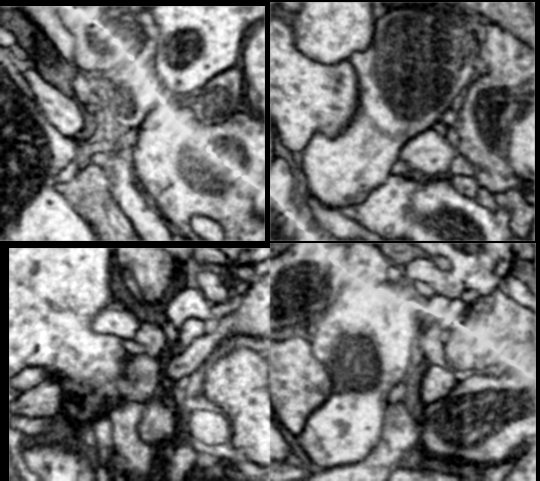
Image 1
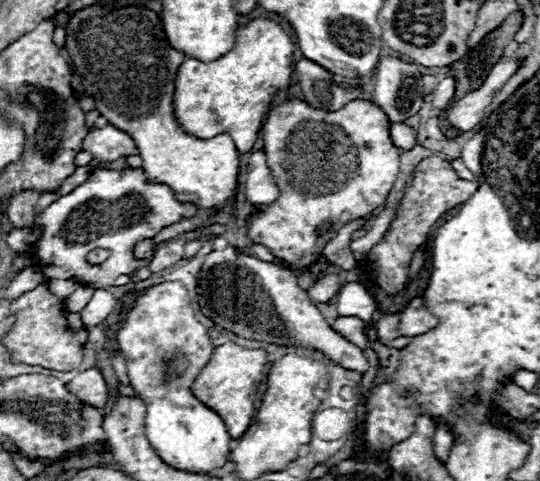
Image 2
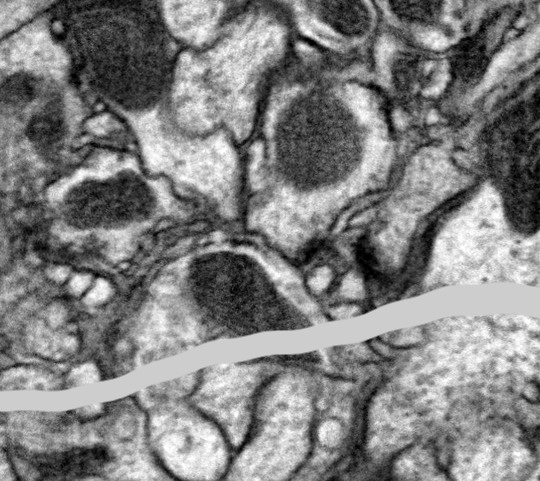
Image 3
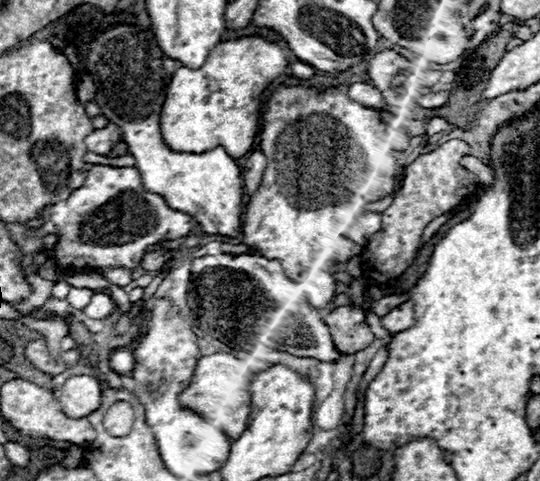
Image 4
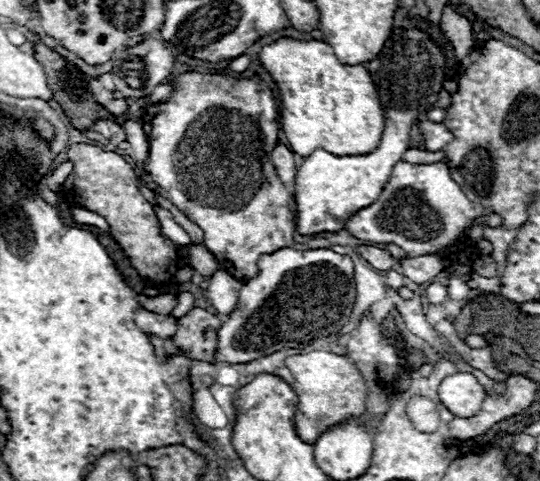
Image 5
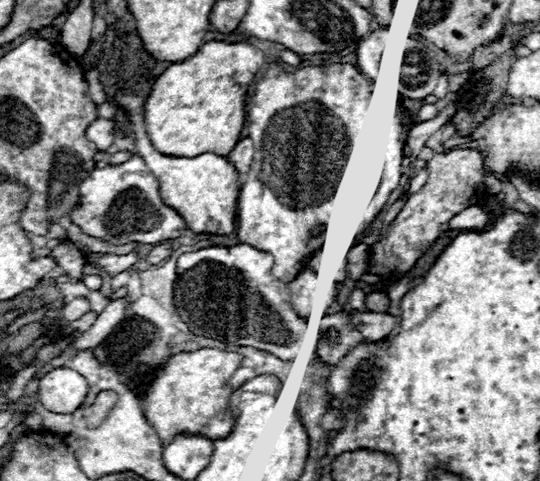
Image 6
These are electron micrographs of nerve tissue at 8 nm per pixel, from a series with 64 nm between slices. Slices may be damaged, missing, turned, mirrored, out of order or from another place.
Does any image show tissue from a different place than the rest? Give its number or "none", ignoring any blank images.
none

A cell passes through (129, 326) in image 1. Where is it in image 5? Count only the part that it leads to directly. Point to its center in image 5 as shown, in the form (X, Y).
(164, 327)

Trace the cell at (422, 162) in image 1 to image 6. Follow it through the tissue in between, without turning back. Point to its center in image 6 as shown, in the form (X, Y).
(102, 132)

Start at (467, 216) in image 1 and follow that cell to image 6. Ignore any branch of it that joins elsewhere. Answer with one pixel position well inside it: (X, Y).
(122, 204)

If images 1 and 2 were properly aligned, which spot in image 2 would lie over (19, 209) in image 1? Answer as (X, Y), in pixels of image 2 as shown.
(511, 207)

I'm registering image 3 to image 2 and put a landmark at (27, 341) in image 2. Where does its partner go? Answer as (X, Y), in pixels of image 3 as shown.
(26, 330)

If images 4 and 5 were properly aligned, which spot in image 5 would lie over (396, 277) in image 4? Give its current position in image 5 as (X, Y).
(145, 281)

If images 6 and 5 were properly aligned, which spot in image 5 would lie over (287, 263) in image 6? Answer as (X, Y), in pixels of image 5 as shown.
(244, 266)

